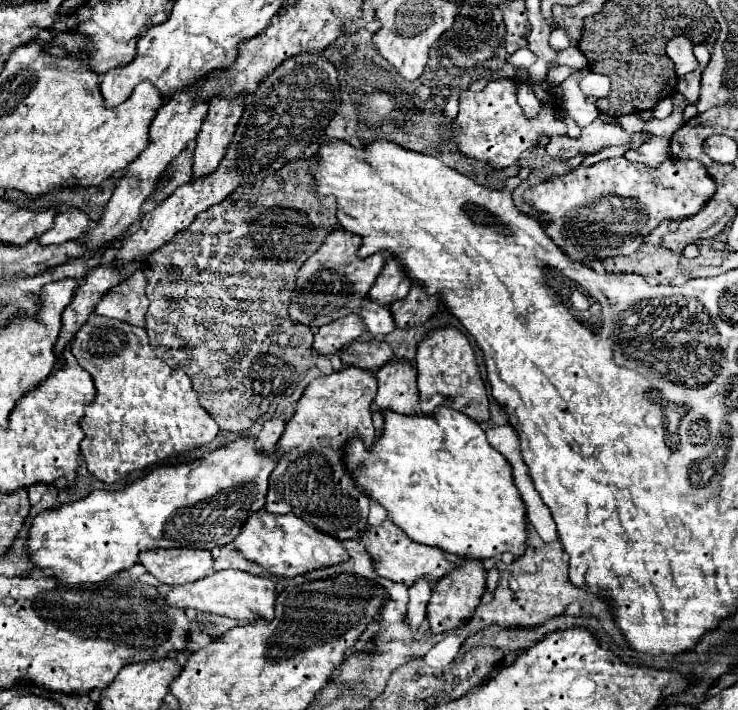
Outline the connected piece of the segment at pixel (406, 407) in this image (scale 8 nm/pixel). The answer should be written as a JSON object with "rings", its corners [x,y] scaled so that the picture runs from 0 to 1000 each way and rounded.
{"rings":[[[530,508],[511,525],[514,548],[503,568],[503,579],[538,579],[543,585],[565,582],[565,523],[551,508]]]}

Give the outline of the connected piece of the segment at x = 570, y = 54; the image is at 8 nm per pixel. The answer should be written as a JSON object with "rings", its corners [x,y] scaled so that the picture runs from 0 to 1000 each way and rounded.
{"rings":[[[771,66],[771,69],[760,72],[747,86],[747,94],[752,94],[752,92],[768,92],[768,94],[776,94],[776,97],[790,97],[790,94],[795,94],[795,83],[787,77],[787,72],[782,66]]]}

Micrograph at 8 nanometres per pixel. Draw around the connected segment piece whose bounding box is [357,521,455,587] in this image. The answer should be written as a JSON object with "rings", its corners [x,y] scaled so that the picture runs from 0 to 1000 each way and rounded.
{"rings":[[[522,734],[516,742],[500,742],[495,748],[495,754],[484,759],[484,765],[500,776],[503,787],[508,790],[511,810],[516,810],[519,815],[527,815],[533,821],[549,821],[551,827],[557,827],[568,815],[579,815],[581,821],[592,821],[606,807],[611,807],[611,801],[617,801],[617,796],[603,787],[603,779],[595,770],[562,765],[530,734]]]}

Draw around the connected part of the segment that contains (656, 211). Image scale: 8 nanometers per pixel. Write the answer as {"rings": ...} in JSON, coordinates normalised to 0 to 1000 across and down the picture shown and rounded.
{"rings":[[[831,221],[831,224],[817,224],[801,235],[782,235],[766,246],[755,246],[755,249],[747,249],[741,252],[738,258],[733,261],[725,261],[725,263],[717,263],[711,272],[709,272],[709,283],[725,294],[730,300],[730,306],[738,306],[738,328],[747,334],[747,339],[752,339],[757,345],[757,351],[763,351],[763,356],[768,356],[771,365],[776,368],[787,368],[787,370],[798,370],[801,365],[825,365],[825,362],[839,362],[839,359],[855,359],[866,351],[866,345],[871,342],[871,337],[877,331],[885,328],[888,320],[893,320],[898,311],[915,311],[915,308],[931,308],[934,303],[944,303],[963,280],[963,275],[969,275],[969,255],[963,252],[963,246],[958,244],[955,232],[944,224],[912,224],[907,221],[904,227],[898,227],[893,235],[877,235],[877,232],[869,232],[869,230],[855,230],[850,227],[847,221]]]}

